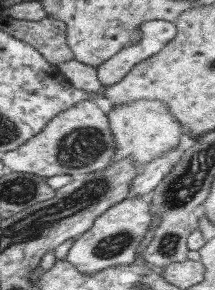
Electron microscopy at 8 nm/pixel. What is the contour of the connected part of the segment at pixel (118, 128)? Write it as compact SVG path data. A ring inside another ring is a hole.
M138 100L112 107L108 111L107 120L116 149L110 165L128 157L139 171L156 157L175 148L183 132L168 112L168 107L159 101Z

